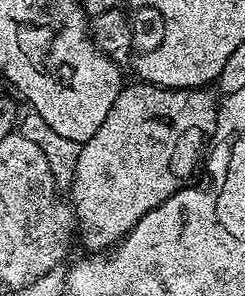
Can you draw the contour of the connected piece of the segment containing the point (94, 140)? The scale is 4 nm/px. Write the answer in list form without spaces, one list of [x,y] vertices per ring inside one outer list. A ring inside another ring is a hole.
[[[135,81],[135,86],[130,84],[123,85],[120,96],[116,96],[116,104],[112,104],[112,108],[108,111],[108,116],[104,119],[104,124],[100,124],[96,136],[92,136],[88,141],[81,143],[78,159],[76,160],[76,176],[72,180],[72,184],[68,188],[68,198],[74,207],[74,217],[78,220],[77,233],[80,235],[80,242],[87,246],[90,252],[105,252],[111,246],[117,246],[122,241],[122,237],[129,232],[135,224],[138,223],[148,212],[152,212],[152,208],[156,208],[160,204],[164,204],[164,200],[168,200],[183,186],[191,181],[190,173],[194,169],[199,169],[200,159],[204,154],[204,147],[209,143],[213,133],[214,126],[218,123],[218,107],[219,99],[213,98],[206,88],[195,88],[192,90],[169,90],[167,86],[154,86],[151,82]]]

